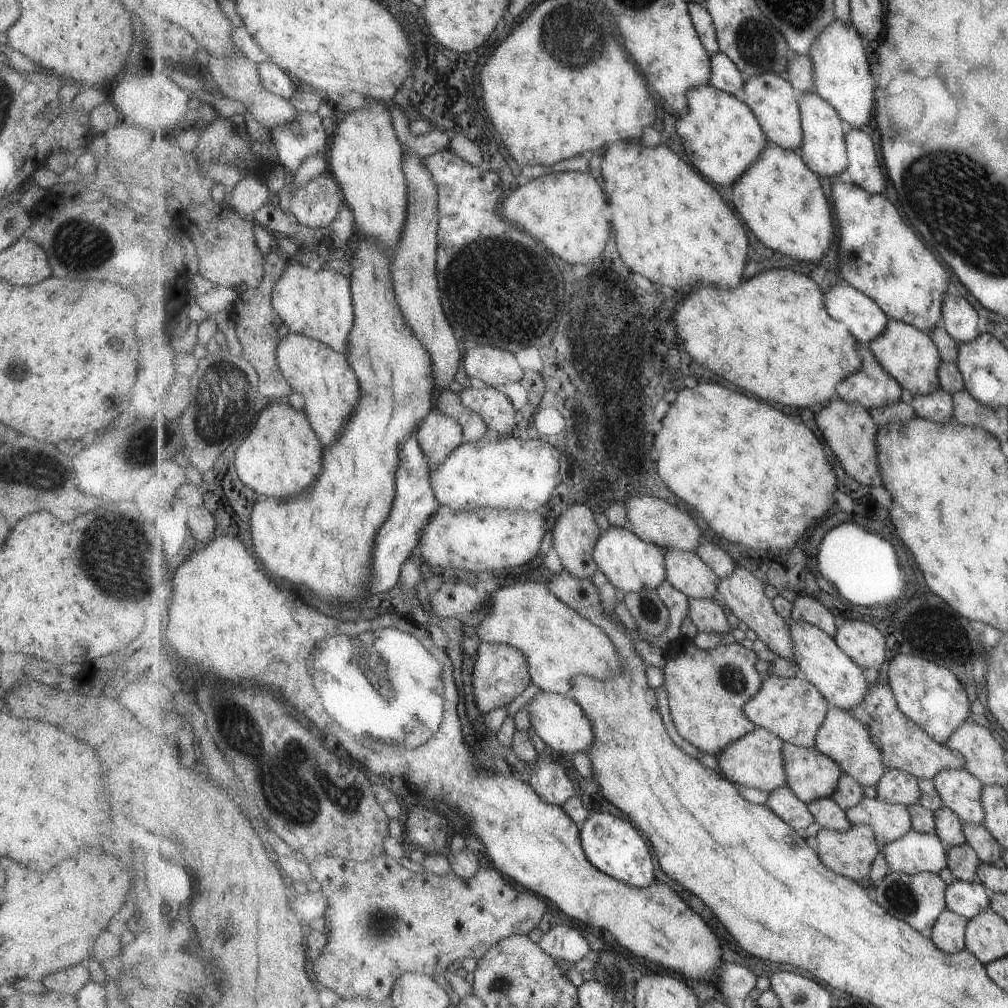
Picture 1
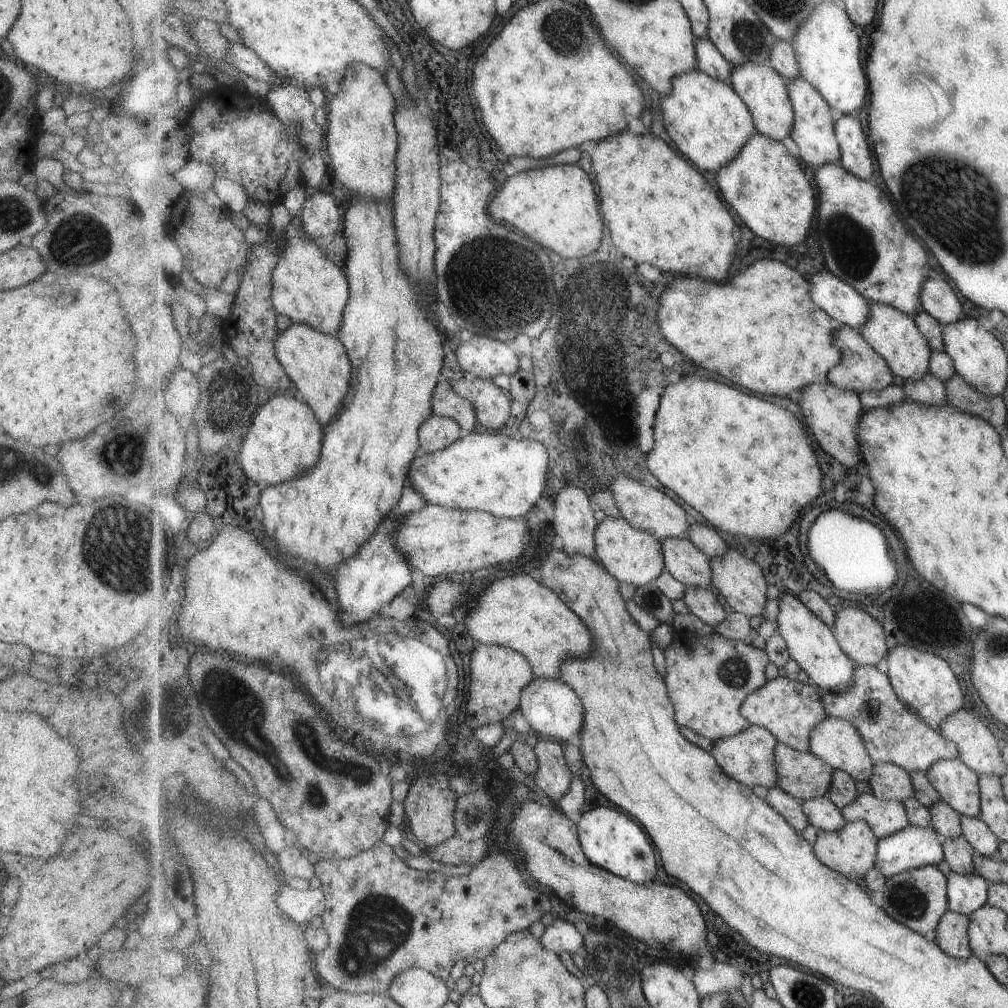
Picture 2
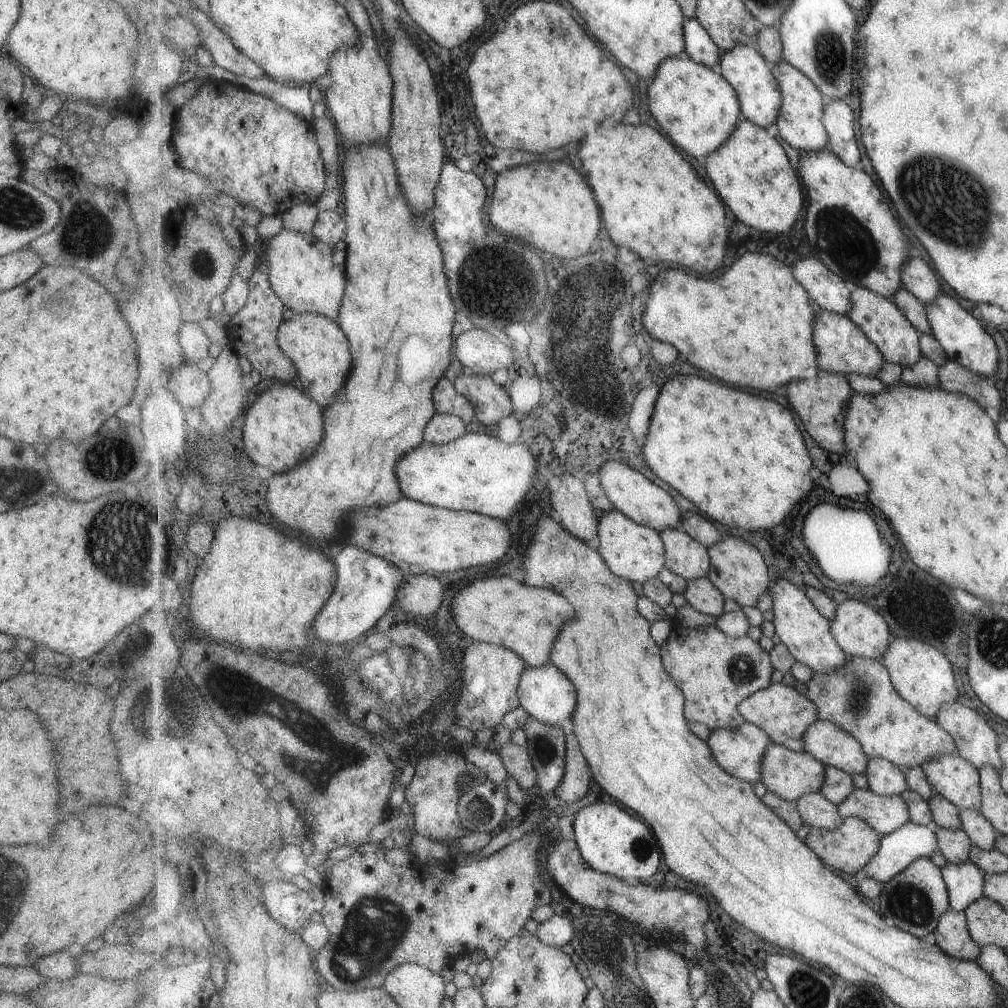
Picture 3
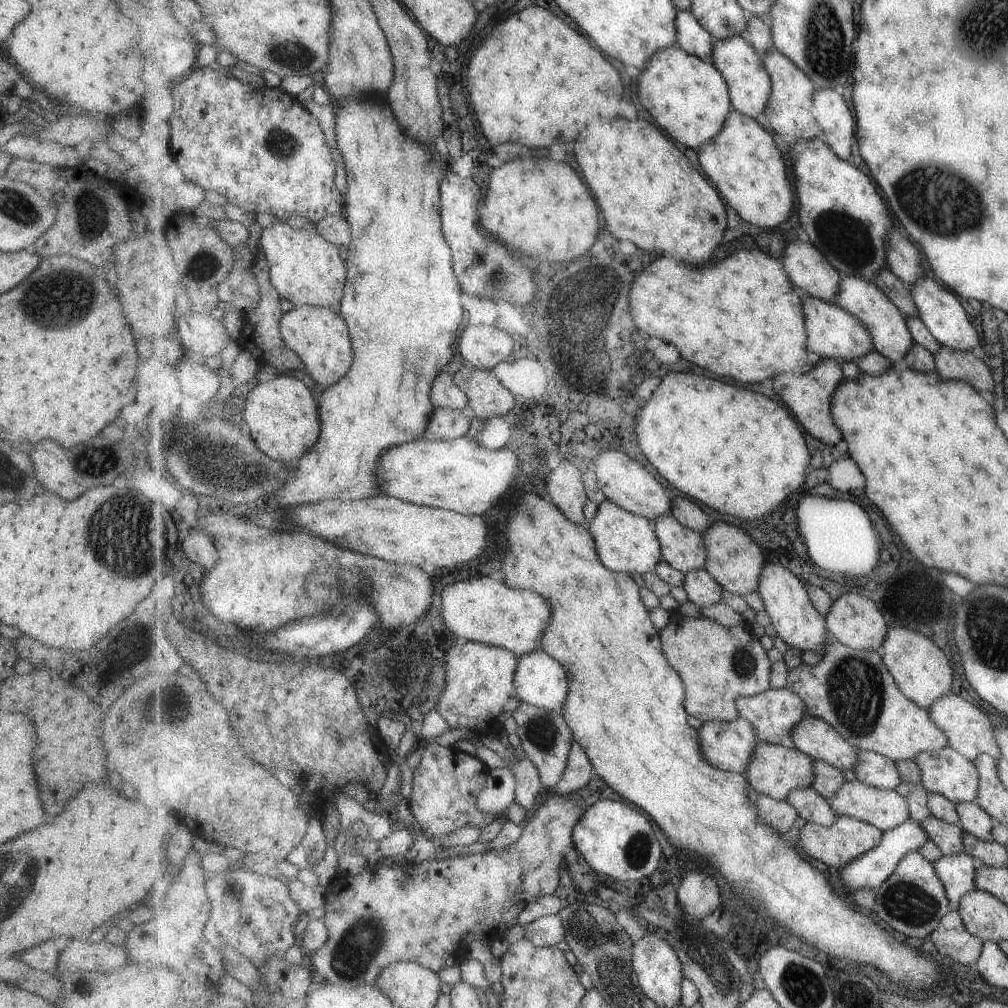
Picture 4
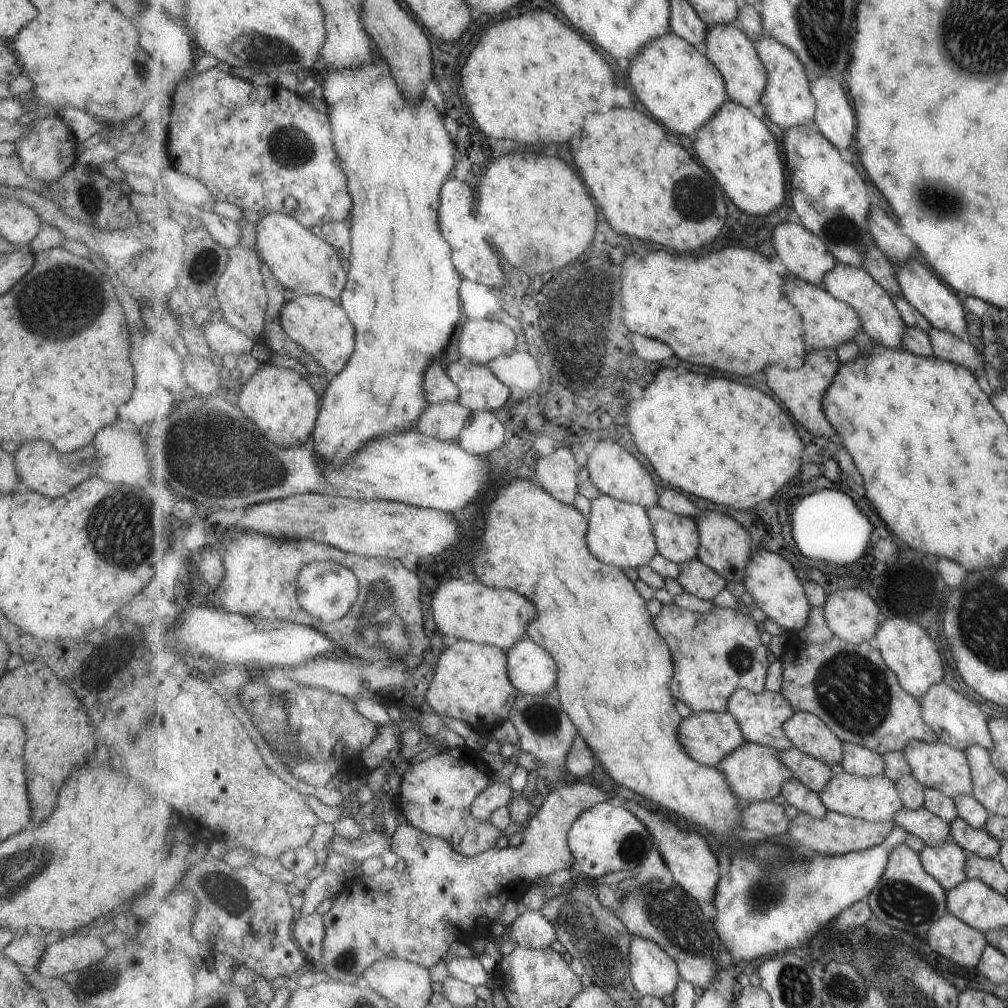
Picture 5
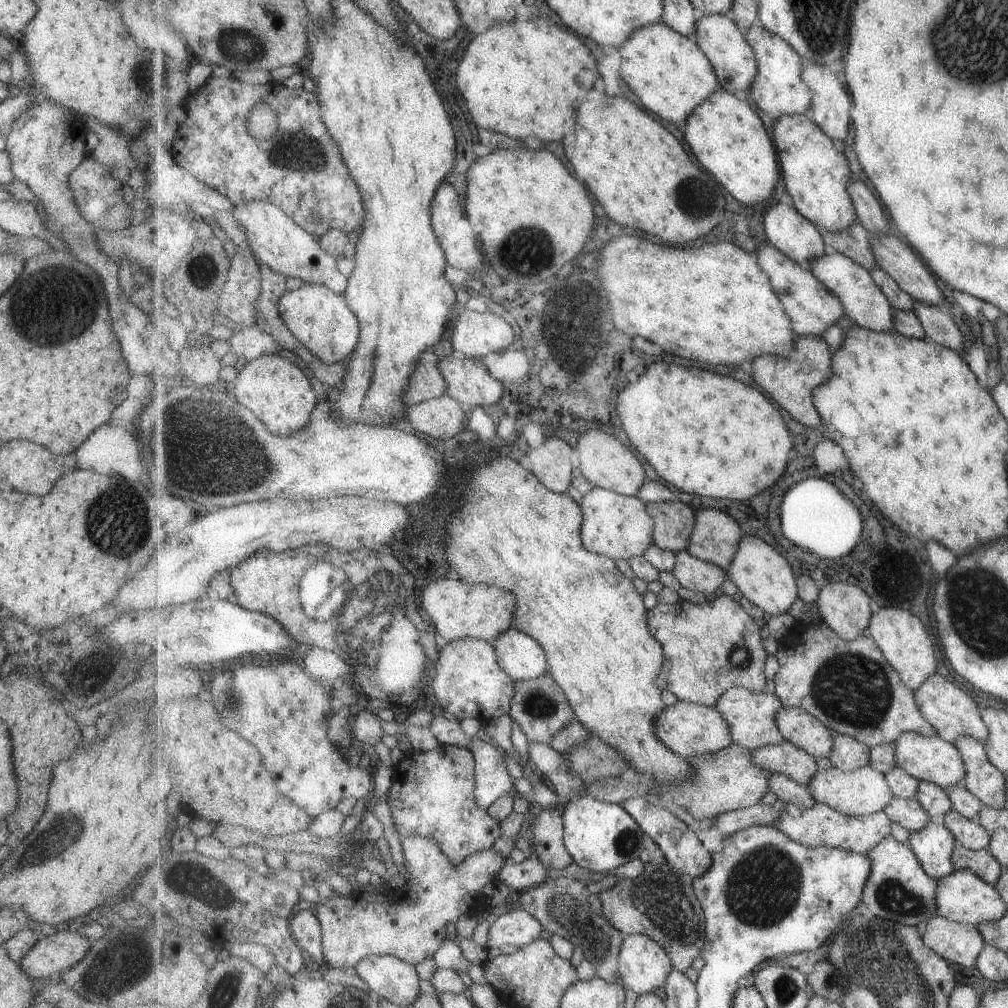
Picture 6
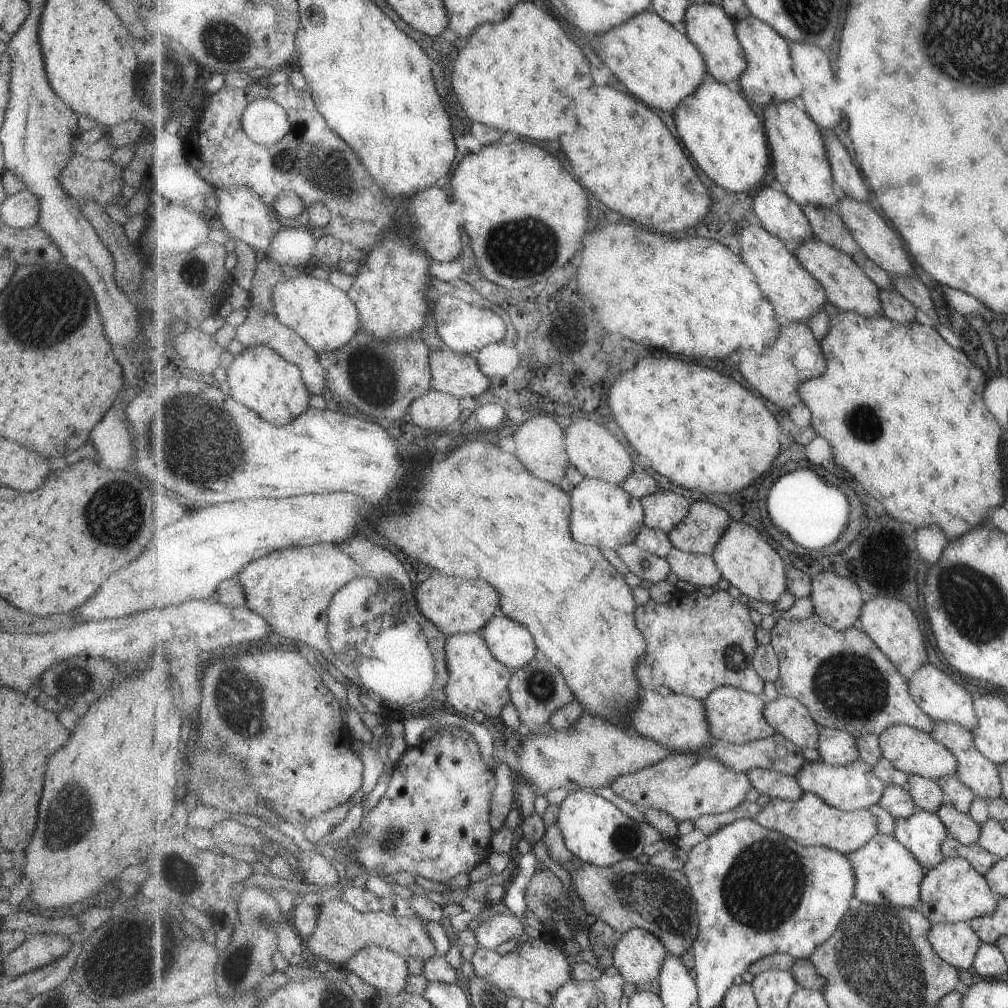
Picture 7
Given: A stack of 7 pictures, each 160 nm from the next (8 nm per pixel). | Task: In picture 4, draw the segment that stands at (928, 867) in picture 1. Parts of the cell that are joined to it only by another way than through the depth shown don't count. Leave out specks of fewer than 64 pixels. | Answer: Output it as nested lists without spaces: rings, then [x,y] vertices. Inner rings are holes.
[[[916,820],[907,822],[884,832],[881,844],[864,852],[860,857],[852,860],[846,867],[839,870],[841,880],[847,886],[847,892],[855,892],[859,889],[873,889],[880,887],[895,872],[901,859],[908,853],[917,850],[929,840],[927,831]]]

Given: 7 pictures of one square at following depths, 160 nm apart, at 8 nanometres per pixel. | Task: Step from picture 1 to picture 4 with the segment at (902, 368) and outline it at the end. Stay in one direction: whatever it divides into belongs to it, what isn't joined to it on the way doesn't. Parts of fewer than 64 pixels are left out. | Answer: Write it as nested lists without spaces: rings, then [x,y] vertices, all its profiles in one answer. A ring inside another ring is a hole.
[[[844,275],[836,303],[866,324],[874,337],[876,350],[881,355],[887,357],[892,364],[901,365],[904,363],[905,355],[915,344],[915,340],[909,332],[909,326],[907,326],[907,316],[873,280],[868,281],[863,277]]]

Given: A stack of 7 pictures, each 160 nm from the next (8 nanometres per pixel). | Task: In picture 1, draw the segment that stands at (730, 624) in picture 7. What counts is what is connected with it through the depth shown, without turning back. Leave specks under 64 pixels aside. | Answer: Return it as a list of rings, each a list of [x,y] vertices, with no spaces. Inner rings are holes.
[[[681,638],[669,648],[664,685],[678,734],[699,750],[717,757],[725,747],[758,727],[745,714],[744,706],[761,690],[764,683],[757,672],[760,656],[755,649],[749,650],[741,643],[700,649],[695,646],[694,640]]]

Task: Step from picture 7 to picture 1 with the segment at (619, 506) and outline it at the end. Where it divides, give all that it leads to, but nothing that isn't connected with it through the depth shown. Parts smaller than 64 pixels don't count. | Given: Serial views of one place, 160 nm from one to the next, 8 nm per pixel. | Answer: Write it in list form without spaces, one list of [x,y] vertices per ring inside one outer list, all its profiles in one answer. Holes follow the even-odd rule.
[[[613,526],[600,536],[594,550],[594,557],[599,568],[607,574],[609,582],[617,590],[627,594],[639,593],[646,589],[657,590],[668,579],[665,553],[665,550],[657,544],[649,544],[641,540],[635,532]]]

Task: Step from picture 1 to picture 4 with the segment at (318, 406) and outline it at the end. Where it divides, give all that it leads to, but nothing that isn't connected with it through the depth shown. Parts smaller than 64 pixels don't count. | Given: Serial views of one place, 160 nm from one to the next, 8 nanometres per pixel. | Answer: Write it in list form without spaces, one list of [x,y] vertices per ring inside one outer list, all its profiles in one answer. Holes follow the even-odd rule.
[[[317,305],[295,306],[280,322],[285,342],[305,361],[306,370],[316,384],[331,386],[339,382],[353,362],[353,346],[347,322],[335,309]]]

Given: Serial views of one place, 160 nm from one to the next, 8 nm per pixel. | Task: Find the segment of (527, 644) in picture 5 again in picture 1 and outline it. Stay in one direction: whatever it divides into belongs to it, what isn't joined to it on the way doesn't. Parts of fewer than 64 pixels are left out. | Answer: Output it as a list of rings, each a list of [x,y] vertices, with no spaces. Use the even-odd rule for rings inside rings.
[[[541,691],[526,706],[531,714],[532,727],[536,734],[556,756],[570,758],[579,752],[588,752],[595,742],[593,724],[585,710],[576,702],[571,694],[553,694]]]

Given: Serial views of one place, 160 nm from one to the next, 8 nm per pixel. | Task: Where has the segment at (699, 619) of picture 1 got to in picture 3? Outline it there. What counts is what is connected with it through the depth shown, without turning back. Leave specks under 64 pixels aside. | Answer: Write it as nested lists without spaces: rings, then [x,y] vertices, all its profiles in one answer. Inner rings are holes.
[[[708,576],[688,581],[687,590],[683,595],[693,609],[717,618],[729,608],[729,601],[724,592],[721,592]]]

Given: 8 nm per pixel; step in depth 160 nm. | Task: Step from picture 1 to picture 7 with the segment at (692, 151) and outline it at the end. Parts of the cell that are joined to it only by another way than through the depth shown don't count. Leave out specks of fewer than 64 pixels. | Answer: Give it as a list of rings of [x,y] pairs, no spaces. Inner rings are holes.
[[[647,9],[622,25],[597,34],[597,54],[629,88],[655,110],[673,113],[680,100],[688,97],[703,83],[708,66],[700,48],[682,27],[671,24],[658,12]]]

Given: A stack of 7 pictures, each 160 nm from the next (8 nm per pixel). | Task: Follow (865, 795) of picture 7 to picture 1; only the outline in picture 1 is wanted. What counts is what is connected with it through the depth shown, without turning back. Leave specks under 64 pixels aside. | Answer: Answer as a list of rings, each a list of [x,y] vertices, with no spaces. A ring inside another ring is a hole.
[[[865,797],[846,813],[853,825],[872,826],[881,846],[896,841],[913,829],[912,813],[908,806],[888,803],[878,797]]]

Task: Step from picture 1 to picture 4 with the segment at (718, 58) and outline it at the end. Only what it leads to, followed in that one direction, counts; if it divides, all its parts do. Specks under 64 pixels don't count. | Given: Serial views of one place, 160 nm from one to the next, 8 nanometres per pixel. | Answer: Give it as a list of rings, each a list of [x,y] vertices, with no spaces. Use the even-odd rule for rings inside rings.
[[[678,11],[678,44],[689,54],[711,61],[715,50],[714,36],[700,23],[693,11]]]

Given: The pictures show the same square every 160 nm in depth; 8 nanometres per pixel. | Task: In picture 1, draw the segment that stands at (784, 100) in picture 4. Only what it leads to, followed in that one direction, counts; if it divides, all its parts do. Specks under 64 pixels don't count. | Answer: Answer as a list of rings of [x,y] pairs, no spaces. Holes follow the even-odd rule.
[[[817,91],[802,93],[802,123],[804,137],[800,146],[803,161],[821,177],[839,176],[849,166],[848,144],[846,141],[848,125],[841,118],[840,112],[829,104]]]

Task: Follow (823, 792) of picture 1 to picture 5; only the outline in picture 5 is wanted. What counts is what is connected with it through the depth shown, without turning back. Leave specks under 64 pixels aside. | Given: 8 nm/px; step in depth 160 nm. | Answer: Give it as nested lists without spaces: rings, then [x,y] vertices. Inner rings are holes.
[[[745,741],[745,744],[742,744],[736,751],[730,752],[730,755],[716,767],[725,773],[726,784],[729,784],[739,799],[747,800],[749,804],[781,800],[783,783],[793,779],[794,774],[783,761],[779,760],[779,753],[777,749]]]

